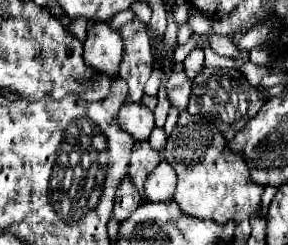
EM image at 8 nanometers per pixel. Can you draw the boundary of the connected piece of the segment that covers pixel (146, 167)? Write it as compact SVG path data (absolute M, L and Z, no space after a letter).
M146 141L146 145L134 145L132 149L132 159L130 159L130 179L134 183L134 187L138 189L140 197L142 197L142 203L148 203L146 195L144 195L144 183L146 183L146 177L154 171L154 167L162 161L162 157L158 157L158 153L154 153L150 149L150 143Z

